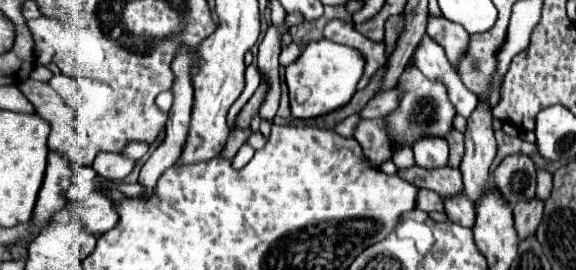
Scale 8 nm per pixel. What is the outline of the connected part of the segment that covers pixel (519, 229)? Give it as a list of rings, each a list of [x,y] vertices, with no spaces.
[[[532,199],[532,201],[520,201],[512,213],[514,213],[514,227],[520,239],[532,237],[536,235],[536,229],[542,221],[542,209],[544,203],[540,199]]]

